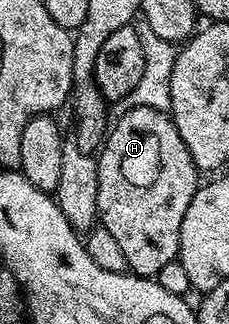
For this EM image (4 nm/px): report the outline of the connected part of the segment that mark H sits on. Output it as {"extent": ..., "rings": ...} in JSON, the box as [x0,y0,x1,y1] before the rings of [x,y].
{"extent":[96,108,199,277],"rings":[[[133,108],[126,115],[118,118],[113,127],[108,128],[103,140],[103,146],[96,156],[97,172],[99,173],[99,193],[97,194],[97,217],[100,226],[107,229],[107,233],[115,236],[115,241],[123,249],[123,257],[127,257],[127,265],[132,274],[142,277],[156,277],[163,265],[174,262],[178,258],[180,249],[180,230],[183,226],[183,213],[187,213],[187,205],[191,205],[191,197],[199,186],[199,172],[193,164],[191,153],[187,153],[187,145],[183,145],[183,137],[179,137],[179,129],[175,129],[172,118],[166,112],[151,108]]]}

